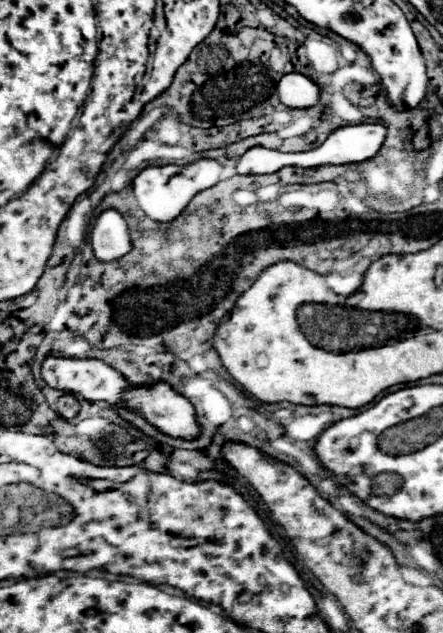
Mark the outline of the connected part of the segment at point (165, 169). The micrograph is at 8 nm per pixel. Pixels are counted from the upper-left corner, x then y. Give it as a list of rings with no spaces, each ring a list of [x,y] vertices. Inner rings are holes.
[[[196,160],[186,166],[164,164],[164,166],[148,166],[138,172],[132,180],[132,192],[138,200],[138,206],[146,212],[148,218],[156,222],[172,222],[186,204],[202,190],[220,182],[220,164],[216,160]]]

